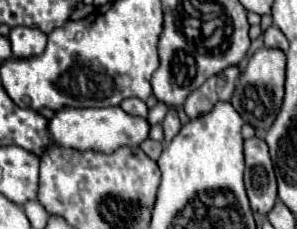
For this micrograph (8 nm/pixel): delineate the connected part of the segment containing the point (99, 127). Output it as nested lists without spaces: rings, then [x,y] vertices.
[[[101,107],[101,109],[61,109],[49,121],[49,131],[53,141],[61,147],[73,147],[79,151],[101,151],[113,153],[123,145],[141,145],[149,137],[149,121],[125,113],[121,107]]]

